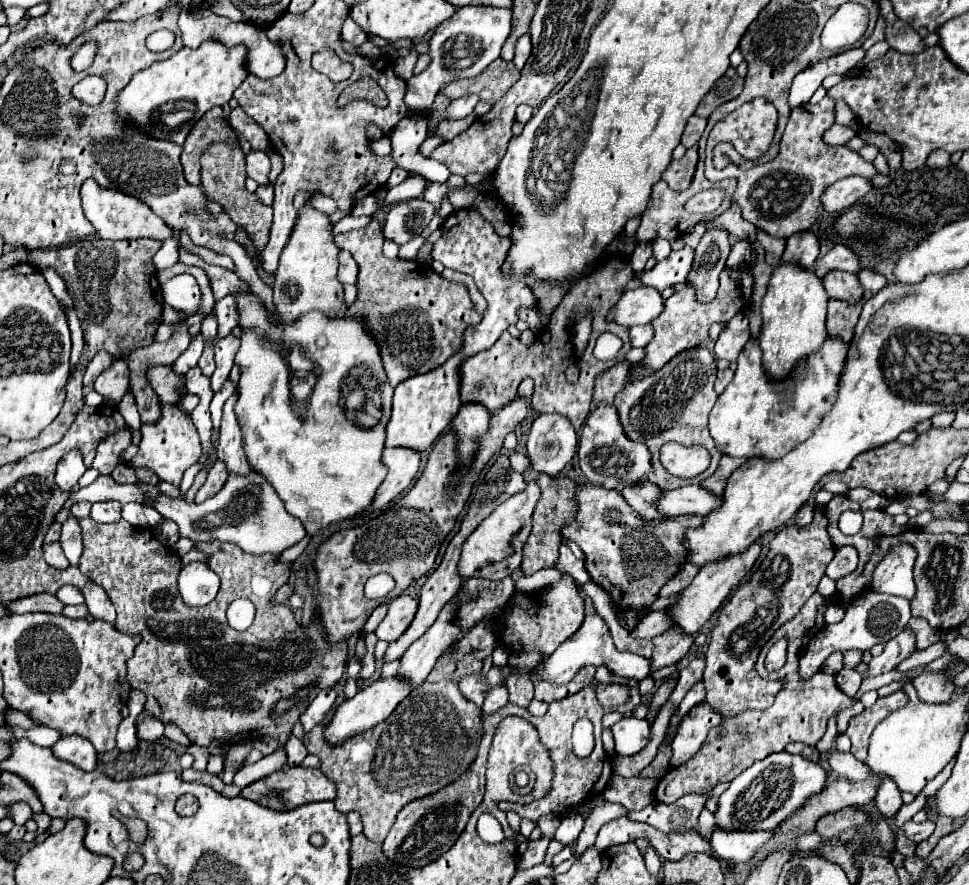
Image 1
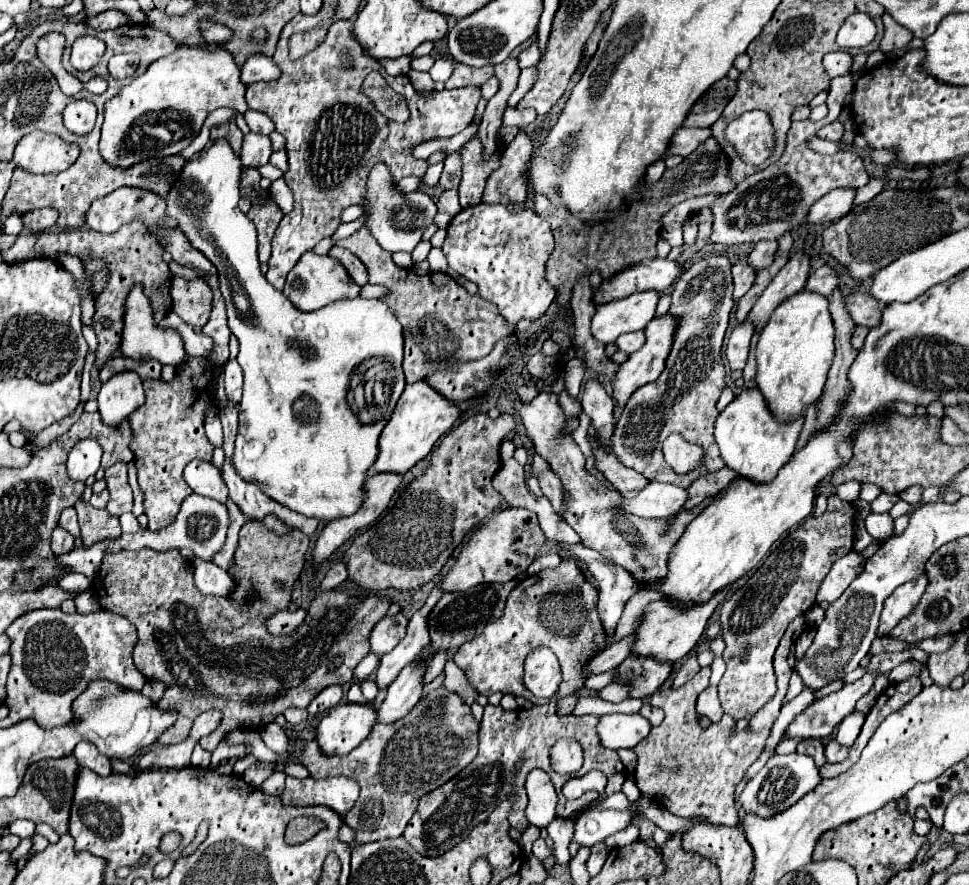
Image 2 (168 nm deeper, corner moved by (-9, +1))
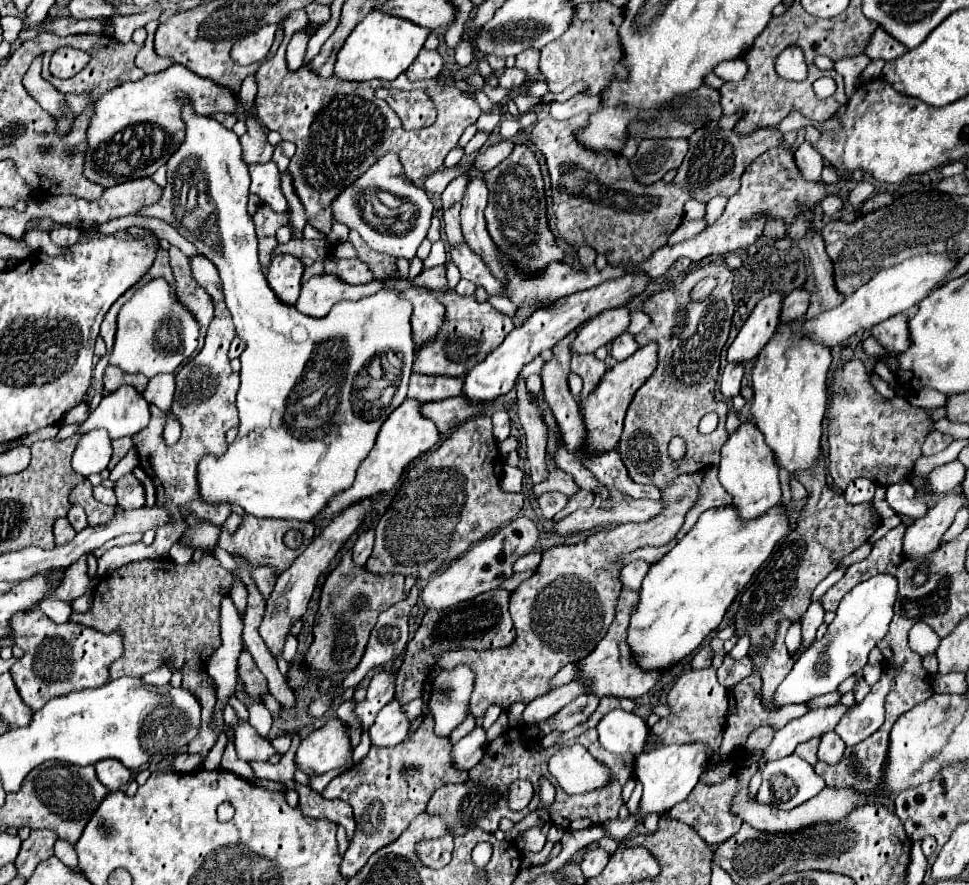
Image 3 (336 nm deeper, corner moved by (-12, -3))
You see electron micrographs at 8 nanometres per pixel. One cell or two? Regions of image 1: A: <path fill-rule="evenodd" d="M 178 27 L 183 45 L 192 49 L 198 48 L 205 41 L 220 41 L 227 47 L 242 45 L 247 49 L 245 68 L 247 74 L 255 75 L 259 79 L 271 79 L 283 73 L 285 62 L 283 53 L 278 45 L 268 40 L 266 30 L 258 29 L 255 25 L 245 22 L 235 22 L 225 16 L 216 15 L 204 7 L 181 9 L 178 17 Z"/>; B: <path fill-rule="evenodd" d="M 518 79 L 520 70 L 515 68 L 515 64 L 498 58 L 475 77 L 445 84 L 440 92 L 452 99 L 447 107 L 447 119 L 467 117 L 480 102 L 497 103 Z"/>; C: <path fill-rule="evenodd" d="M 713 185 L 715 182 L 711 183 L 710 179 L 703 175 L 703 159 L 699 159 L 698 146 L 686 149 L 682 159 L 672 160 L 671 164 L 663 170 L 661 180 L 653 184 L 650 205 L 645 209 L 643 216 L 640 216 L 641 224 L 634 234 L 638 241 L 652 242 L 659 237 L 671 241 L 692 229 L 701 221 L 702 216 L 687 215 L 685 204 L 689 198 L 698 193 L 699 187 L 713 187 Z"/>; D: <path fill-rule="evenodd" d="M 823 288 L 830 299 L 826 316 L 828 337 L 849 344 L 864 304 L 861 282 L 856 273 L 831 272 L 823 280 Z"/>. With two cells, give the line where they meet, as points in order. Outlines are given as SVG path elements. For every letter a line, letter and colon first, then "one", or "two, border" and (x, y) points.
A: one
B: two, border (452, 100), (464, 94), (473, 93), (480, 101)
C: two, border (699, 159), (693, 173), (693, 180), (684, 190), (671, 189), (661, 180)
D: two, border (830, 300), (844, 300), (848, 304), (854, 304), (862, 300)

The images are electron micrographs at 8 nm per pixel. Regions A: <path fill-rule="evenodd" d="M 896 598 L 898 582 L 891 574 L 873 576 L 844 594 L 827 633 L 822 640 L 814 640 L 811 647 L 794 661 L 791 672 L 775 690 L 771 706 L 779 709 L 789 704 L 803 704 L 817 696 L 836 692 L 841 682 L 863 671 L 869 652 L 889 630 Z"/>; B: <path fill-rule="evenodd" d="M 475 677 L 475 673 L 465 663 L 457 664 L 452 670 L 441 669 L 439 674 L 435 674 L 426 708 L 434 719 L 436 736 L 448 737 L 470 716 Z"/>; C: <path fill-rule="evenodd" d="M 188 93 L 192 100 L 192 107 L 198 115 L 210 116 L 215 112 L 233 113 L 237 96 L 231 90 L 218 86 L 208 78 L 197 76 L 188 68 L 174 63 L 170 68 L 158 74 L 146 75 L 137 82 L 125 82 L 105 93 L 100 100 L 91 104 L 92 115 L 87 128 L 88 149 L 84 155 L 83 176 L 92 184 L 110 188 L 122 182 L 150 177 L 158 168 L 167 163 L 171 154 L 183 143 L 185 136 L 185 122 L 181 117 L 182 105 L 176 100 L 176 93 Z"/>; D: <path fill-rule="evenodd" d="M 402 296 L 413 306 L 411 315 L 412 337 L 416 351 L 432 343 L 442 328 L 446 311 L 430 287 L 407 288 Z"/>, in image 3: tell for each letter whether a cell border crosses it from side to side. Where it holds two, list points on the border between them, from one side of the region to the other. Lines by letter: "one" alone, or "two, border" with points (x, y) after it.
A: one
B: one
C: one
D: one

